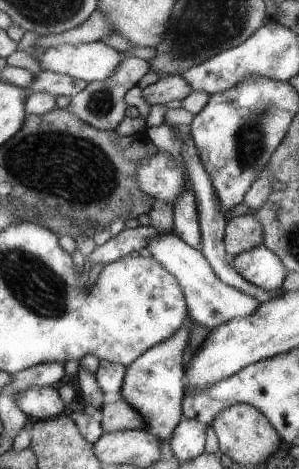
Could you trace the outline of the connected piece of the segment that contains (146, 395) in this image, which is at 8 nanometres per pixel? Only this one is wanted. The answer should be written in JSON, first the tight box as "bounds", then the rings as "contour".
{"bounds":[119,319,193,451],"contour":[[[184,319],[182,327],[162,342],[155,343],[132,363],[125,367],[123,380],[119,389],[120,395],[145,420],[145,429],[150,435],[156,436],[164,451],[169,450],[168,443],[175,427],[182,421],[182,401],[184,394],[184,363],[183,355],[189,347],[189,336],[193,329],[193,319]]]}

